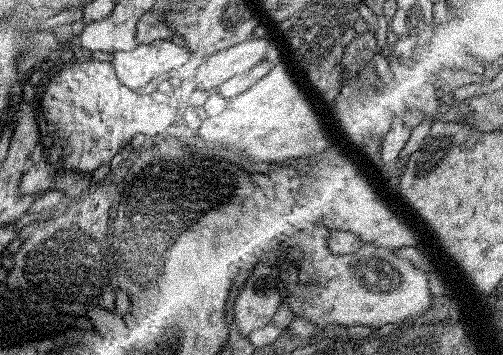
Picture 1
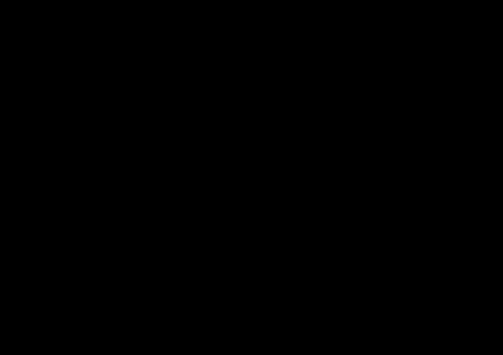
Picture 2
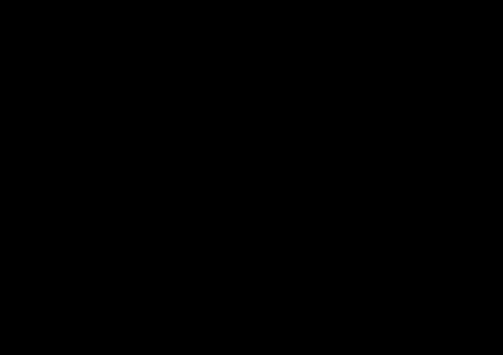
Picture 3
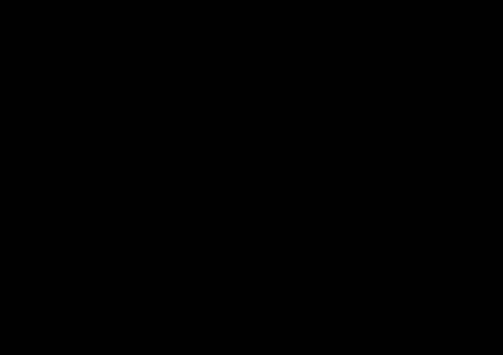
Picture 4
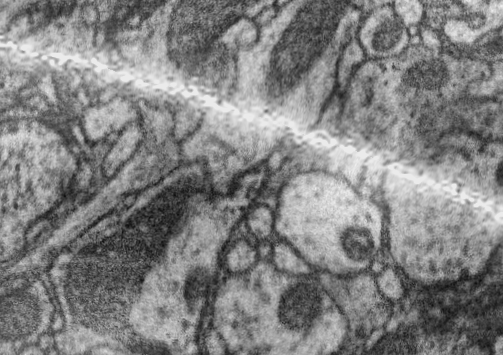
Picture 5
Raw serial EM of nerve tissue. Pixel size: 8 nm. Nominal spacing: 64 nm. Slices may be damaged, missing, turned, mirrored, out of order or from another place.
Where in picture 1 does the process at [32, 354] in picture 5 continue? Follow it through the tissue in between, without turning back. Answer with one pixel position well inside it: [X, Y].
[110, 325]

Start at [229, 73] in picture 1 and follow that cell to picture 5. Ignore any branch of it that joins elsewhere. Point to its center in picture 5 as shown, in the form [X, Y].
[124, 148]

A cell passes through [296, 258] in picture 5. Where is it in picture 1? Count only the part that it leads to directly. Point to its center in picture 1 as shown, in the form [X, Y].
[343, 244]

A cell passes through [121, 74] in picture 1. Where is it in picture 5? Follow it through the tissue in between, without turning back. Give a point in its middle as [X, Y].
[96, 122]

